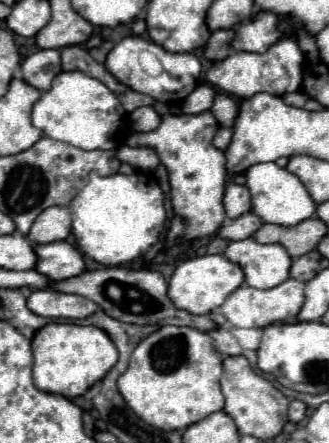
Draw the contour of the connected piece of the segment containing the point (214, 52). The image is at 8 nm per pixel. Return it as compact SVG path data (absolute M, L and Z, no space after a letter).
M214 31L204 47L204 57L210 61L222 61L230 53L230 41L234 31Z

